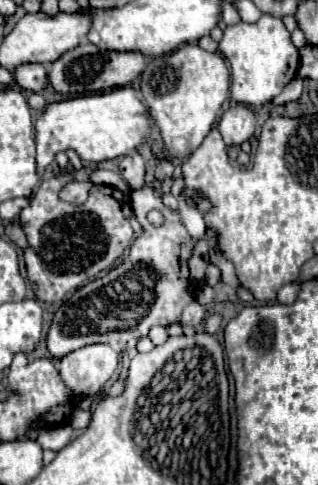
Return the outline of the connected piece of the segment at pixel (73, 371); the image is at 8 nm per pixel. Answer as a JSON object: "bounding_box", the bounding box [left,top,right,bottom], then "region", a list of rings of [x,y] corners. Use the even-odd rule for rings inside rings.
{"bounding_box":[58,344,120,396],"region":[[[92,344],[58,360],[58,372],[72,394],[92,396],[102,390],[118,368],[120,354],[108,344]]]}

